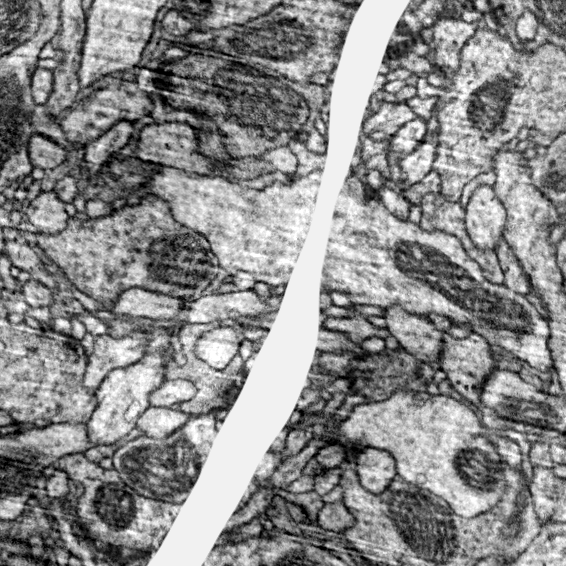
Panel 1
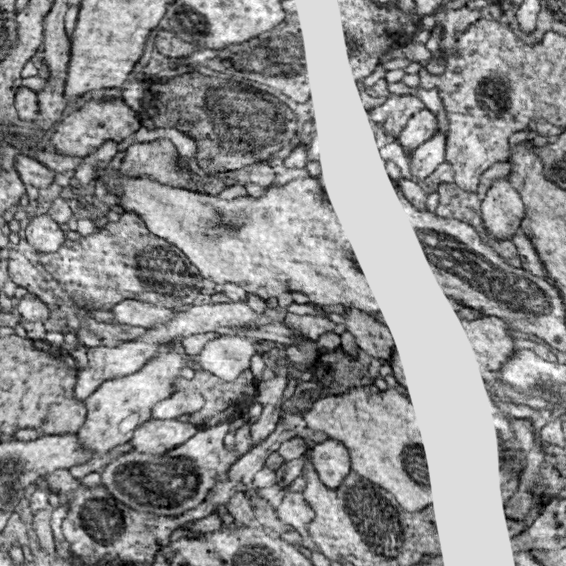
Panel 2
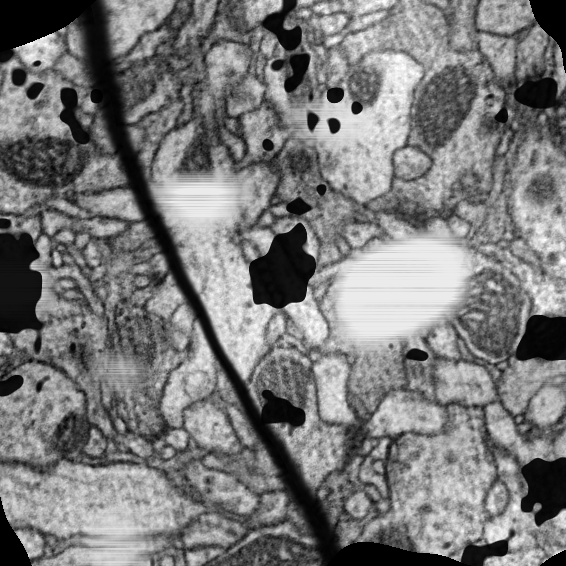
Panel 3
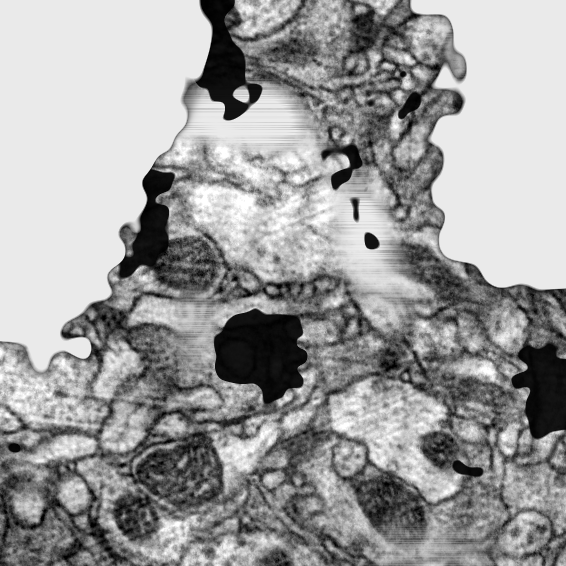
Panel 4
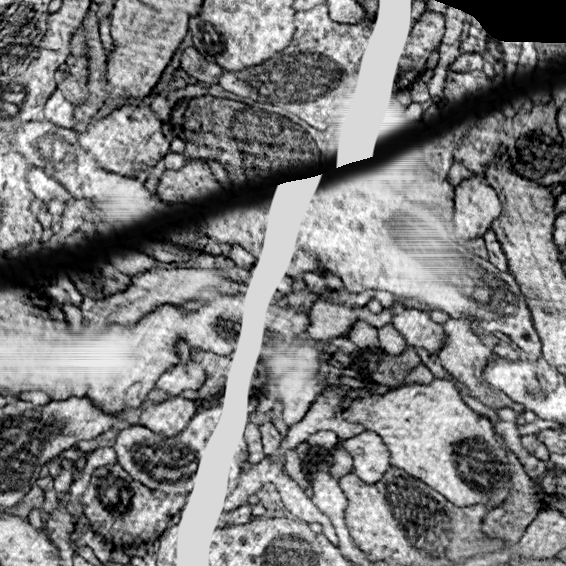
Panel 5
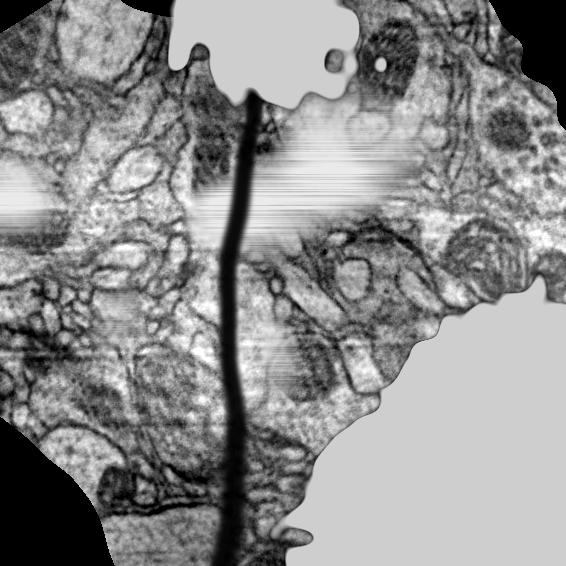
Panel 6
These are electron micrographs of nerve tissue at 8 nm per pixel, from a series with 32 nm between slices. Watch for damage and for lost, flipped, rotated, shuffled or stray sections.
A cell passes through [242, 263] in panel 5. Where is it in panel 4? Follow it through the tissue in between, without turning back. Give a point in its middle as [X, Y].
[246, 280]

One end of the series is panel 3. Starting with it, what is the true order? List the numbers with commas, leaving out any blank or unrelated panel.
3, 4, 6, 1, 2, 5

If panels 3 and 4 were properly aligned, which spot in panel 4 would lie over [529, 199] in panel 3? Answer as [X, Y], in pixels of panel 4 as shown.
[272, 552]

